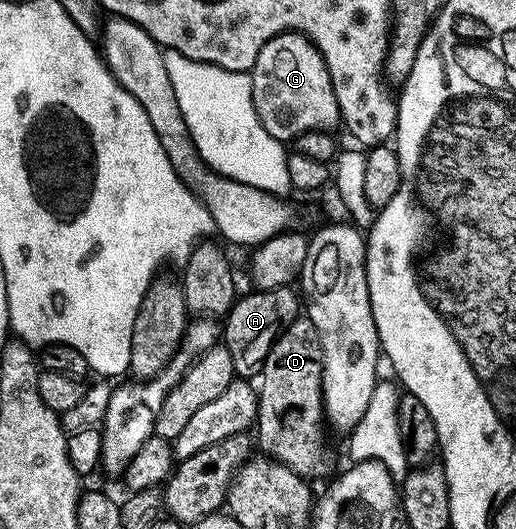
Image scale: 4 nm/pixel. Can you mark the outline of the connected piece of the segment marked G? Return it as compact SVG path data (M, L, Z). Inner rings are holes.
M283 32L265 42L249 75L253 106L259 121L274 140L291 142L306 132L340 127L339 102L335 97L331 72L315 41L308 40L303 33Z

